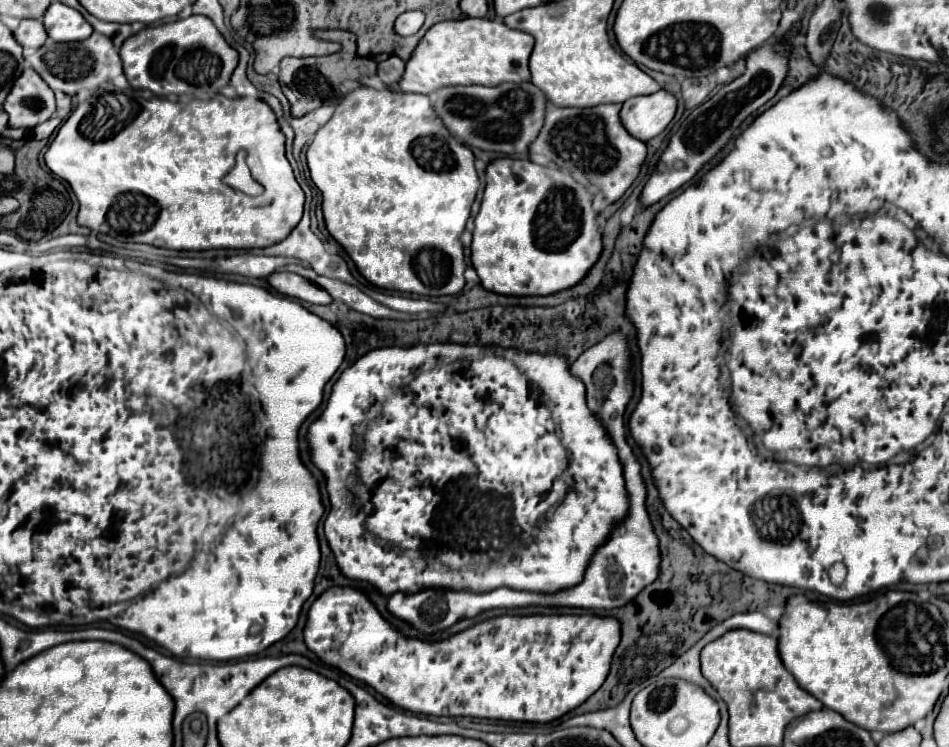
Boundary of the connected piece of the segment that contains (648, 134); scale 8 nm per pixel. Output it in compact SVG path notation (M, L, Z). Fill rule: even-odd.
M660 89L652 95L624 101L620 109L620 121L632 137L648 141L668 127L674 113L676 113L676 99L664 89Z

